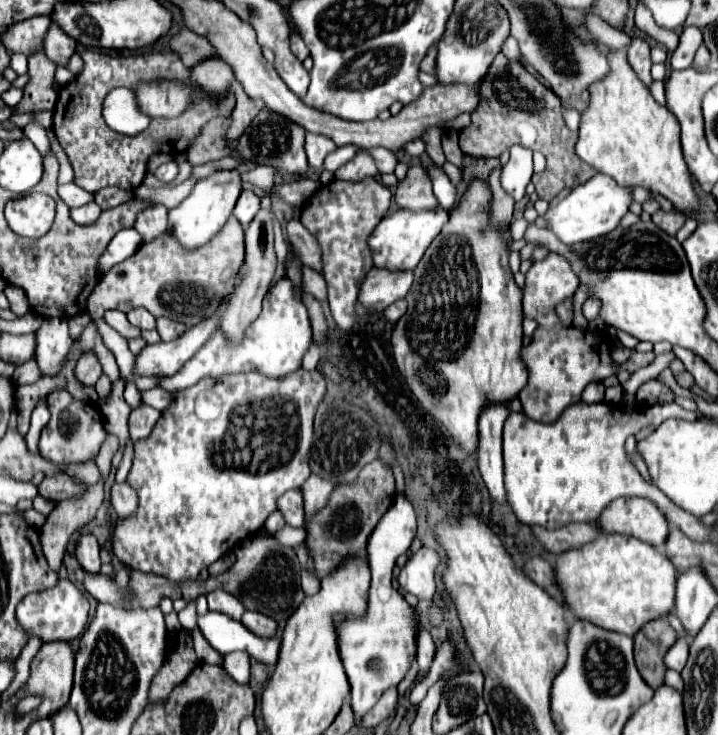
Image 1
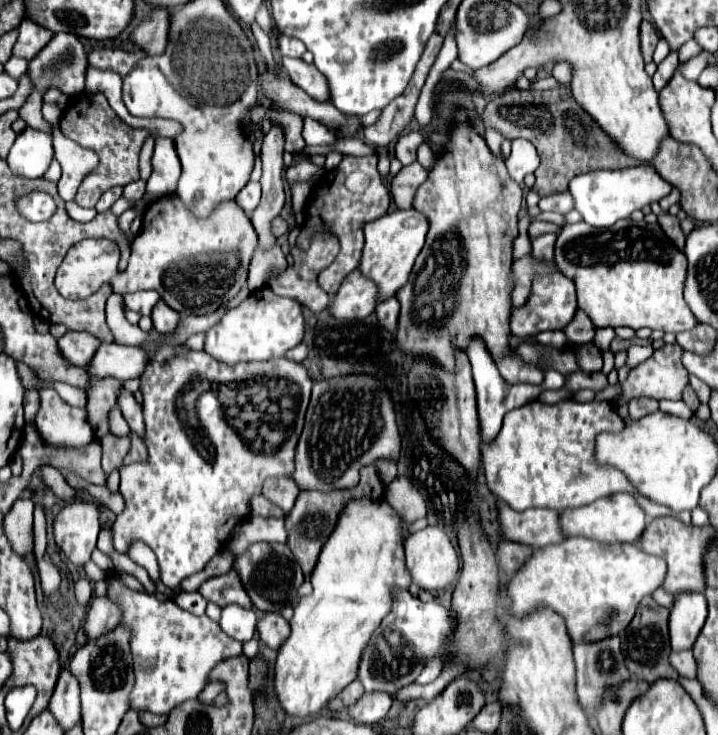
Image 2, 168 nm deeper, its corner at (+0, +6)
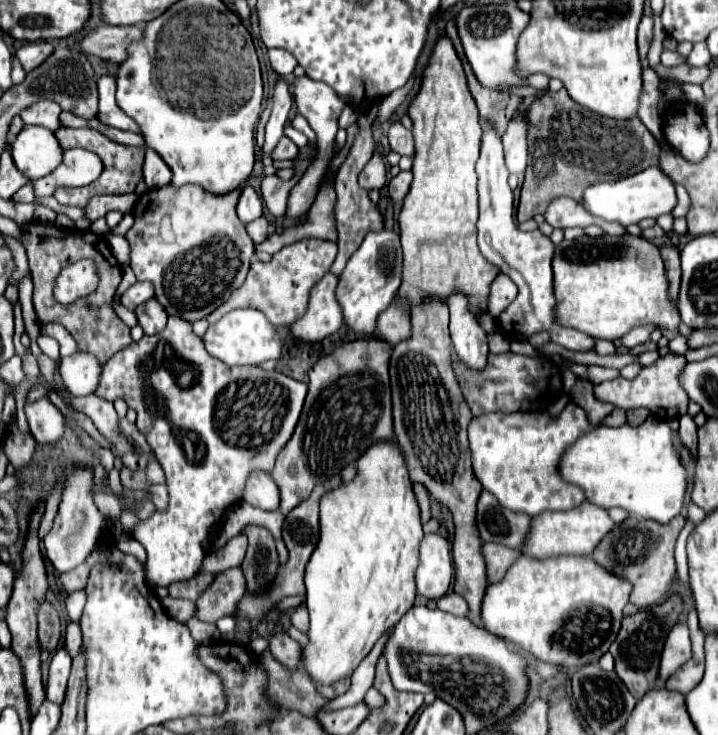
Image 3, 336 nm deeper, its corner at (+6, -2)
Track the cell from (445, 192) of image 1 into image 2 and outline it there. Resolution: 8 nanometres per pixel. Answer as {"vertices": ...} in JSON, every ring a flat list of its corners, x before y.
{"vertices":[[422,142,420,148,418,148,418,162,420,162,424,168,430,168,432,162,434,162,434,152,432,152,432,148,430,148,426,142]]}

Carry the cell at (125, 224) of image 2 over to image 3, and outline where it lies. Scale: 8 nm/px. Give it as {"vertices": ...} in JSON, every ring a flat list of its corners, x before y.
{"vertices":[[108,230,106,240,108,240,108,246,112,250,112,256,120,262,122,268,128,268,130,266,130,246,128,240,124,236,114,234,112,230]]}

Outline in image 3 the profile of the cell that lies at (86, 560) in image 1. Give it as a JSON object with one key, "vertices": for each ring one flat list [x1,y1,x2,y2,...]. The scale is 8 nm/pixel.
{"vertices":[[74,468,68,474,68,484,62,494,62,502,50,532,44,536,44,554,54,564,58,572,70,572,82,564,88,554,96,548,102,530,106,528,106,518,100,514,92,502,92,474,84,468]]}

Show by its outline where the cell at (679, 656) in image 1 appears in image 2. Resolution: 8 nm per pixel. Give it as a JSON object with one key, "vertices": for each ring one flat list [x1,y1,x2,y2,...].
{"vertices":[[686,650,686,652,672,652,670,654,670,664,672,668,680,674,680,678,696,678,696,660,694,660,694,654,692,650]]}

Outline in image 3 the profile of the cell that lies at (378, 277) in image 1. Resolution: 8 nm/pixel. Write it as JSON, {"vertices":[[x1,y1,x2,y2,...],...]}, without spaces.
{"vertices":[[326,274,312,288,308,310,292,324,292,334,306,342,316,342,338,332,344,324,344,312,336,300,336,276]]}

